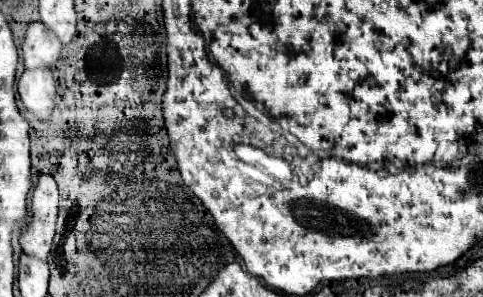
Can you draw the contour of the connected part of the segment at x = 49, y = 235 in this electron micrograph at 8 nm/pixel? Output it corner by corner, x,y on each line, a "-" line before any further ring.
40,174
32,196
32,218
20,228
20,246
26,254
48,258
56,234
58,186
50,174

